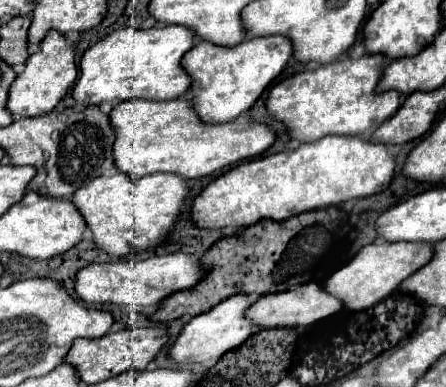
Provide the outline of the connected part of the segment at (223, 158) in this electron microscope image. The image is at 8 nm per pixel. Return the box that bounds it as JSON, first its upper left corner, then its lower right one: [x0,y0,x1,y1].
[111,97,277,179]

